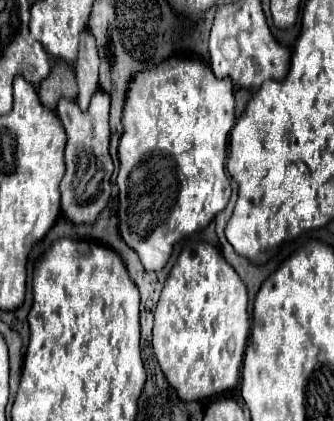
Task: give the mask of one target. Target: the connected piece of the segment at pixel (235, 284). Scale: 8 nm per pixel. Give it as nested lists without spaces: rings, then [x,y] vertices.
[[[202,241],[202,243],[188,245],[188,249],[180,253],[162,289],[156,315],[154,315],[152,335],[154,335],[152,347],[160,363],[160,369],[182,401],[212,399],[218,393],[230,391],[238,385],[244,349],[250,335],[248,291],[242,279],[236,275],[236,271],[224,261],[218,247]]]

